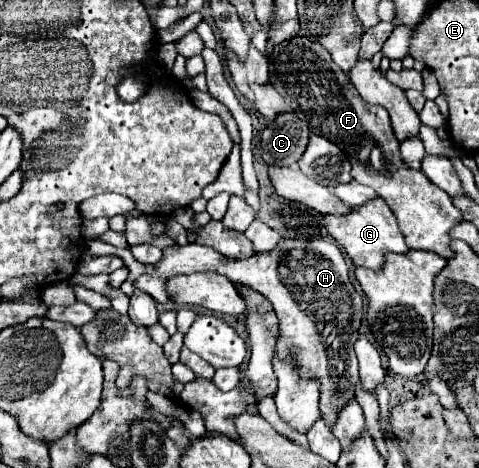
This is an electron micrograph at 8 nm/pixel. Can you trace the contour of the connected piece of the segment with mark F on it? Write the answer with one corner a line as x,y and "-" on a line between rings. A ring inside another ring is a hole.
295,36
289,40
289,52
273,52
269,58
269,82
281,92
297,116
307,120
313,134
327,136
351,160
353,180
371,186
397,216
405,244
415,250
431,250
451,258
449,230
459,224
461,212
453,206
447,192
431,184
419,170
411,170
399,156
399,142
393,134
389,114
381,106
367,104
345,72
333,64
329,52
309,38

